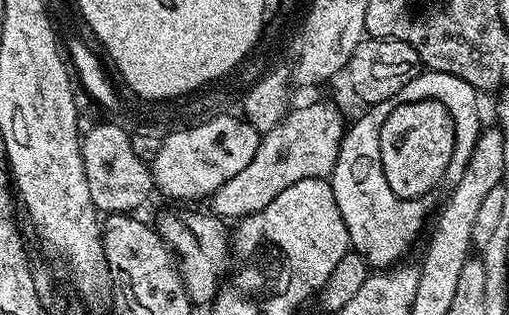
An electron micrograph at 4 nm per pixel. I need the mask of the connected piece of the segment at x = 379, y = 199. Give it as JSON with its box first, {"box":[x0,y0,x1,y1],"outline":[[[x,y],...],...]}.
{"box":[330,70,481,268],"outline":[[[427,70],[420,72],[401,92],[394,94],[389,100],[368,105],[367,110],[355,123],[346,127],[341,148],[337,152],[337,164],[330,176],[333,188],[333,200],[337,200],[337,208],[341,208],[341,220],[345,220],[345,228],[349,232],[351,249],[356,250],[368,267],[391,268],[402,263],[407,249],[415,242],[415,237],[423,230],[423,221],[427,218],[426,201],[423,198],[402,198],[393,193],[385,180],[385,172],[379,166],[379,122],[383,122],[383,114],[387,114],[387,106],[391,99],[403,102],[403,98],[419,98],[419,94],[435,94],[435,98],[443,98],[447,106],[451,106],[451,115],[455,125],[455,147],[453,160],[447,169],[446,181],[454,184],[461,180],[461,172],[465,172],[465,164],[469,164],[469,156],[473,156],[473,148],[479,139],[481,121],[479,122],[480,95],[465,80],[457,76],[449,76],[445,72]]]}

